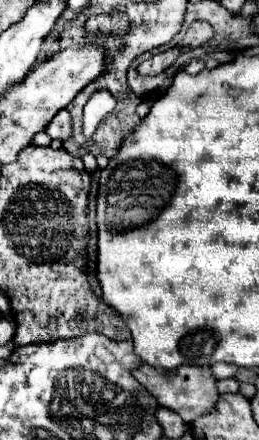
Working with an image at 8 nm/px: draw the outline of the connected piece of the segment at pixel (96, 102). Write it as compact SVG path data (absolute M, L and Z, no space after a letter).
M98 90L90 96L90 100L84 106L84 132L86 136L94 134L98 124L114 110L116 98L108 90Z

